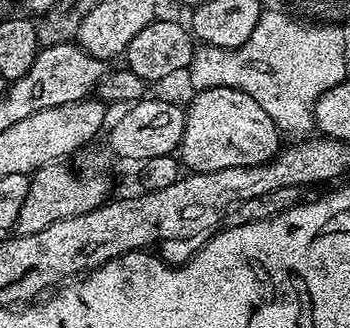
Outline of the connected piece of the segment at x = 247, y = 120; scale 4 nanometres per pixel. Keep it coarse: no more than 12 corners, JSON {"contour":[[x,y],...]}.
{"contour":[[241,89],[186,104],[188,172],[261,165],[279,126]]}

